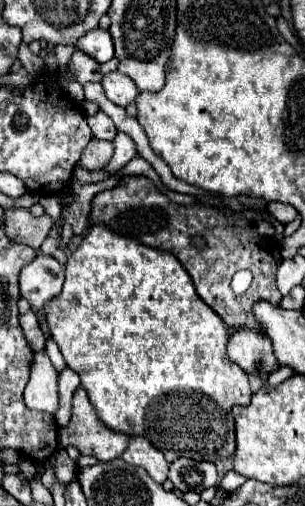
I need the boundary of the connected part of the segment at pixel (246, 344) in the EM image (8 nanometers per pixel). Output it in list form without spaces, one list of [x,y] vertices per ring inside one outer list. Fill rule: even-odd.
[[[238,327],[230,331],[228,357],[248,375],[260,377],[262,381],[266,381],[274,371],[280,369],[270,339],[248,327]]]

